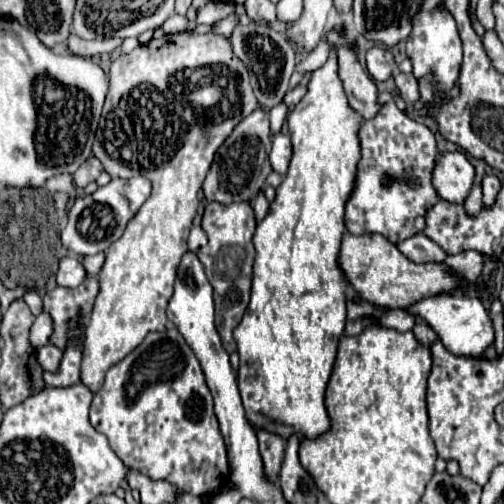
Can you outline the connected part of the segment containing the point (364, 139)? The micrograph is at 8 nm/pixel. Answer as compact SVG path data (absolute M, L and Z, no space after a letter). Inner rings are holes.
M394 102L380 108L376 118L360 128L362 160L358 164L356 188L346 204L346 228L352 234L382 234L392 244L424 232L426 212L440 200L432 186L438 148L434 134L408 118Z

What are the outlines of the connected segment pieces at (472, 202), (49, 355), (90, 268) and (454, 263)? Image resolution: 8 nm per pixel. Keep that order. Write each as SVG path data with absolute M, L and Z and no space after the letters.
M476 184L464 202L464 210L468 216L476 216L482 210L482 188Z
M46 344L46 346L42 346L42 348L36 350L36 356L38 356L38 360L40 360L40 364L42 364L44 370L54 372L60 366L62 350L58 346L54 346L54 344Z
M98 252L98 254L94 254L94 256L84 256L84 258L82 258L82 264L84 264L84 268L86 268L88 274L96 276L96 274L100 272L102 264L104 264L104 252Z
M468 250L468 252L460 252L460 254L452 254L444 260L444 264L448 268L452 268L452 272L464 276L468 282L474 282L484 266L484 256L476 250Z

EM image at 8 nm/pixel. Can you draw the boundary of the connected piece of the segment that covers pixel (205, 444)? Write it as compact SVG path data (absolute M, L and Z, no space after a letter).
M168 326L164 332L150 332L144 342L132 350L122 362L106 372L104 386L94 394L90 406L92 426L108 438L114 454L152 480L168 480L182 492L194 496L210 496L228 484L228 458L226 446L220 436L218 420L212 410L212 394L208 392L204 372L194 352L184 342L176 326Z

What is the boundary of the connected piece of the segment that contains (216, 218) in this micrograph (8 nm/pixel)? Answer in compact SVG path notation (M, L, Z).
M208 202L202 214L202 230L208 238L208 244L198 248L198 258L206 268L206 276L214 288L214 302L216 302L216 330L222 338L222 346L228 354L236 350L236 342L232 338L234 326L242 320L248 300L250 300L250 286L252 286L252 262L254 262L254 246L252 236L256 230L256 220L252 206L248 202L236 204L216 204Z

